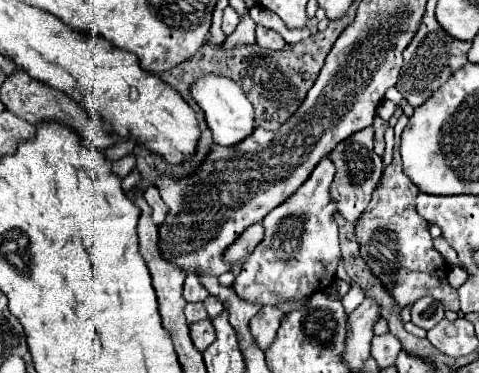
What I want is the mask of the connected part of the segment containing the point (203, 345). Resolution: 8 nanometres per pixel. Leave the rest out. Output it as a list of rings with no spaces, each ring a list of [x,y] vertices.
[[[198,321],[198,323],[190,325],[190,337],[198,351],[206,351],[214,343],[212,321]]]

